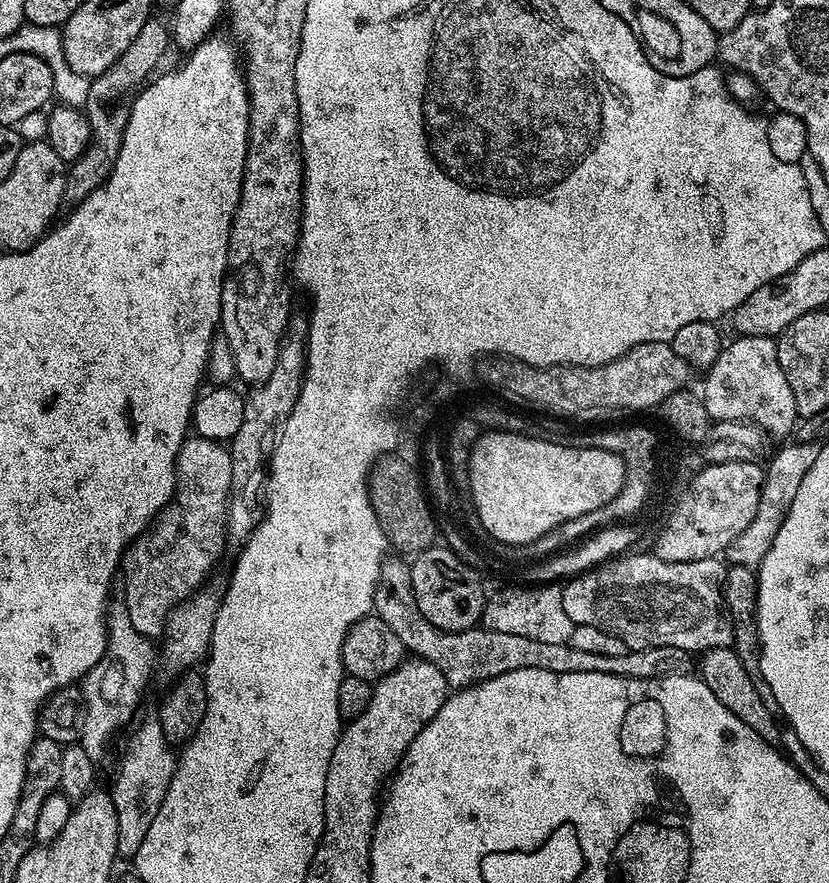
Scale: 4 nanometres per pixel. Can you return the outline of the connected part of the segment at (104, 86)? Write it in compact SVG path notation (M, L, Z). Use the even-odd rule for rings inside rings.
M149 18L145 22L142 30L138 30L134 42L126 46L122 58L118 58L118 62L114 62L110 70L102 70L102 74L90 79L90 94L86 96L82 111L84 117L90 122L92 140L88 143L86 151L67 165L66 186L64 187L65 205L81 204L91 192L101 188L110 178L112 167L118 158L124 131L128 125L132 104L140 89L149 83L150 77L161 67L159 66L160 56L167 54L168 44L170 48L169 25L165 21L163 24L162 21L156 19Z

